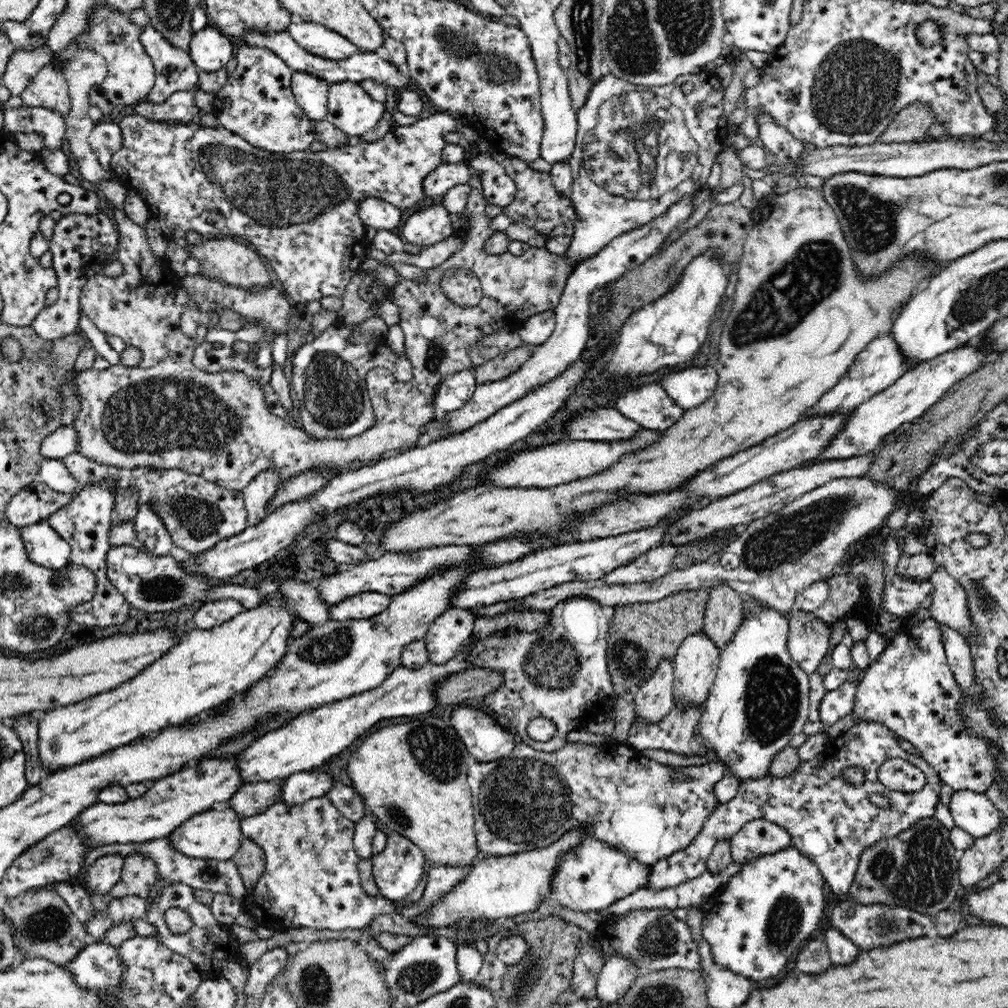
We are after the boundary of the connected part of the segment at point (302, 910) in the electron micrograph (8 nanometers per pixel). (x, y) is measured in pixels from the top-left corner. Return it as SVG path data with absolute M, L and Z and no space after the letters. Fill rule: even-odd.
M327 796L312 798L312 800L304 802L302 806L297 806L296 804L291 806L291 804L287 804L286 802L282 801L276 802L276 804L270 806L265 812L250 816L250 818L244 818L240 822L240 828L241 832L243 833L243 837L256 842L256 844L262 848L262 851L266 855L266 866L264 874L261 874L258 882L255 882L255 885L250 890L248 890L247 896L241 899L243 909L251 916L254 921L259 924L259 926L265 926L266 928L272 929L275 932L282 932L287 928L315 928L318 930L344 930L346 928L351 928L354 930L366 927L372 919L380 915L397 912L393 907L393 903L395 903L396 906L396 902L384 898L381 894L378 894L378 896L374 897L364 892L359 879L359 860L361 858L356 855L356 850L353 846L355 821L345 818L332 805L332 802L327 798Z

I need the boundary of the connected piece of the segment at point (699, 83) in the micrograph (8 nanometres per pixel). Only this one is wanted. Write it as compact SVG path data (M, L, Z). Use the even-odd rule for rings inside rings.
M714 69L695 71L687 75L679 76L670 84L664 86L662 97L660 97L660 94L645 92L641 85L626 82L610 72L605 72L602 78L598 79L598 82L592 87L586 104L576 111L576 119L578 119L576 146L574 146L572 156L568 162L573 174L570 197L576 211L576 218L573 222L571 243L564 255L574 268L576 267L574 266L576 262L580 262L580 260L585 261L591 256L594 256L594 254L600 252L605 246L608 246L608 243L613 238L629 230L634 230L643 224L648 224L653 218L664 214L671 204L678 202L681 198L696 194L698 191L706 191L706 189L709 189L708 176L710 176L710 169L714 166L714 161L717 160L717 154L726 148L725 143L727 139L727 118L724 116L722 105L724 103L724 88L720 85L718 74ZM686 82L690 82L694 89L690 94L684 94L682 92L682 84L686 84Z

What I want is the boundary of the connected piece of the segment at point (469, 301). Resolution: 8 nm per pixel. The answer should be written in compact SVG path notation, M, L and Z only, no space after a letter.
M446 270L440 278L440 285L448 300L452 300L460 307L472 307L480 303L481 284L472 270Z

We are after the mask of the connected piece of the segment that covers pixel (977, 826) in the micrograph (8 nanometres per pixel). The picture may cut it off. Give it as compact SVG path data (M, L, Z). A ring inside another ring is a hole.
M972 790L955 791L949 806L955 826L965 830L975 839L996 833L998 828L1006 826L1001 811L984 793Z

